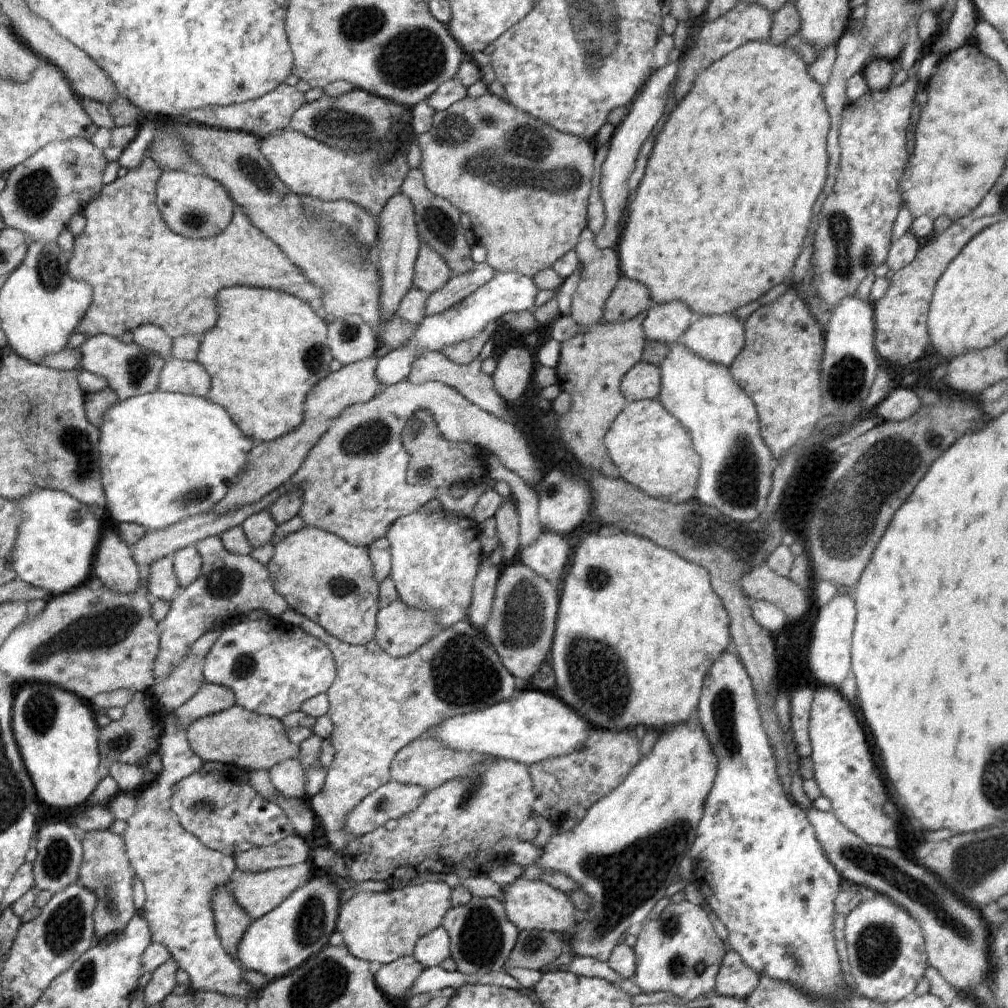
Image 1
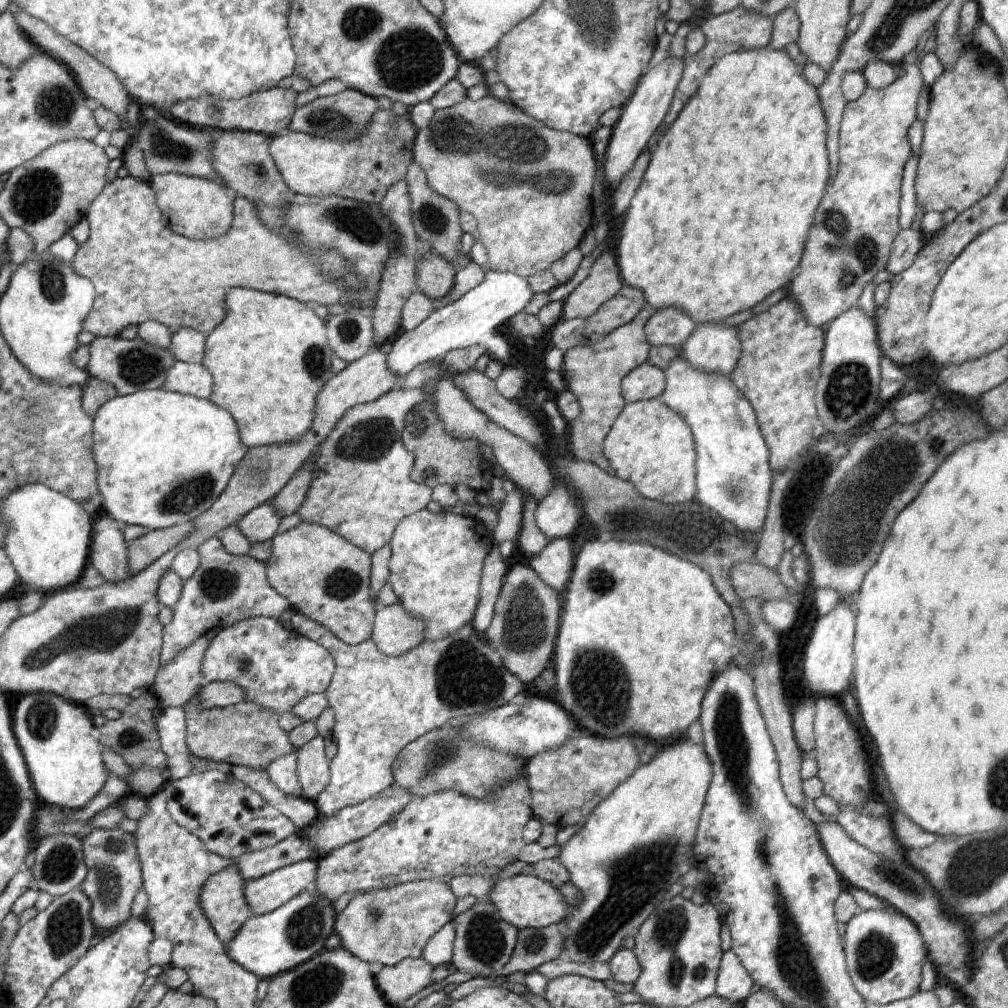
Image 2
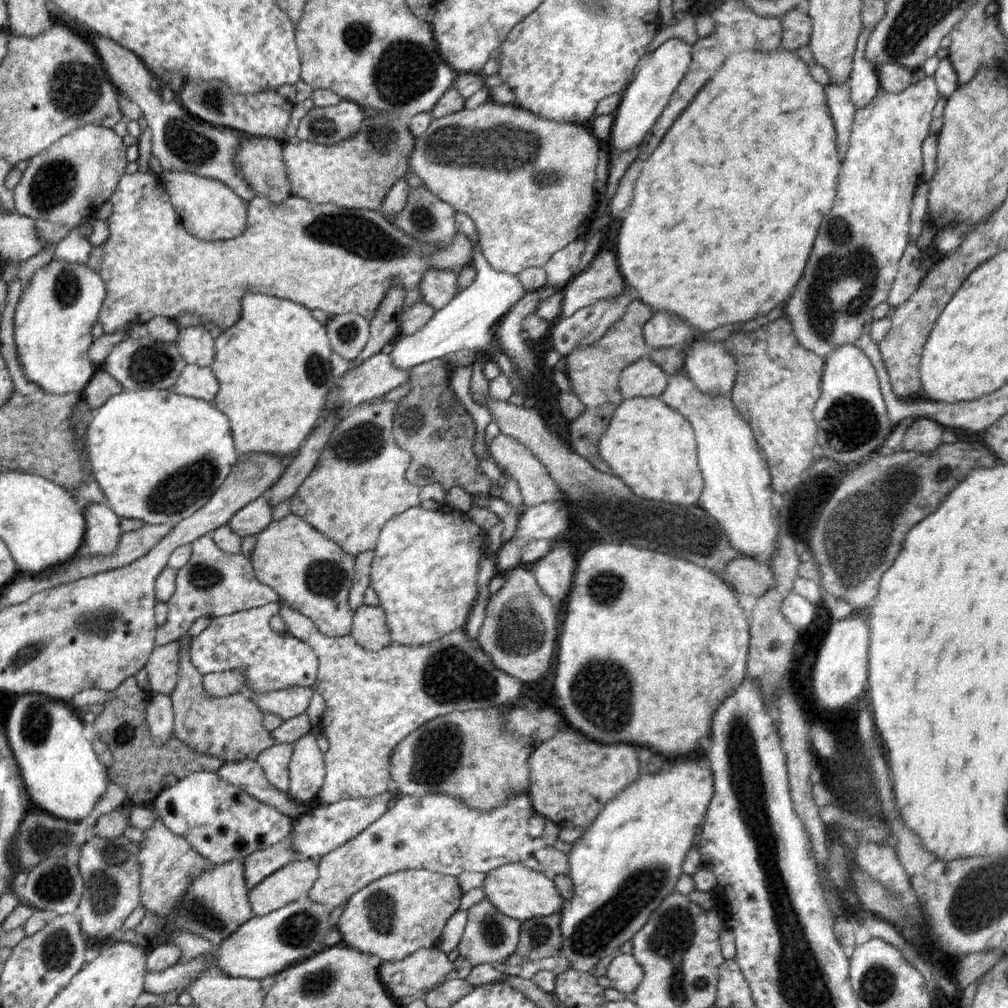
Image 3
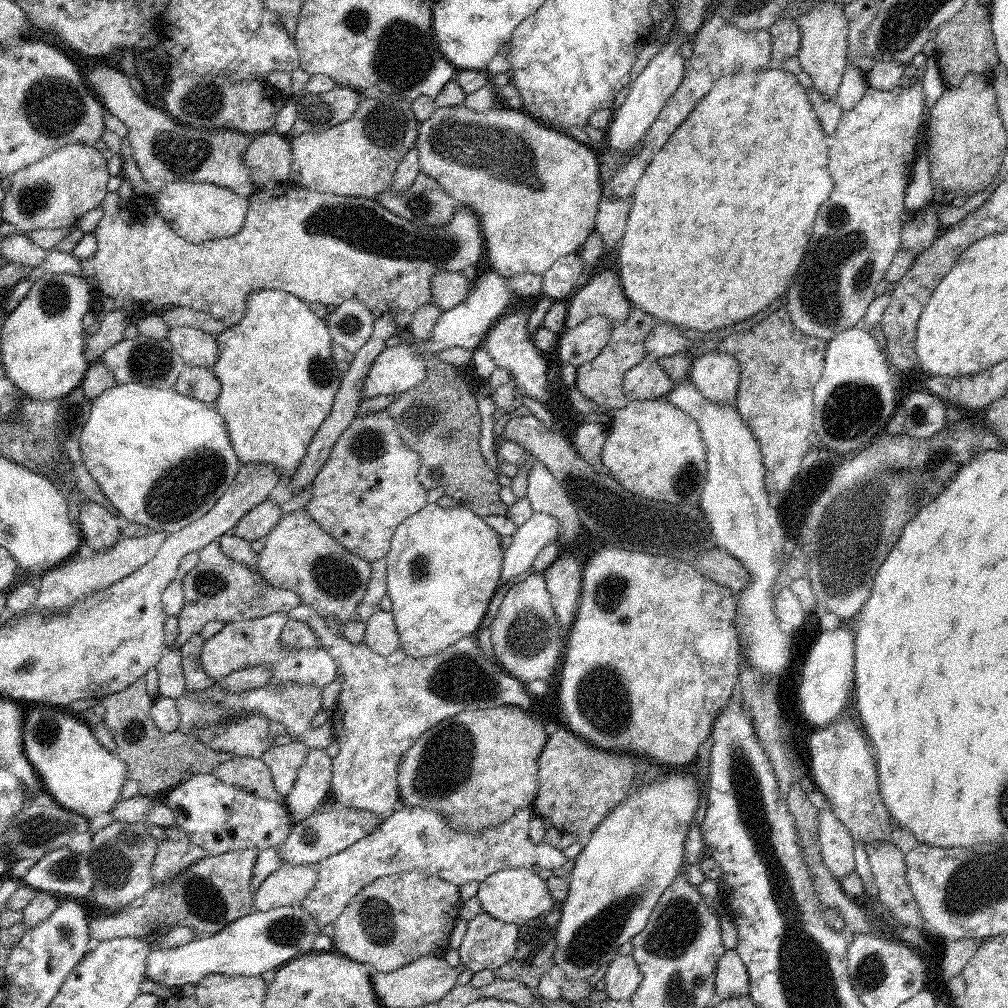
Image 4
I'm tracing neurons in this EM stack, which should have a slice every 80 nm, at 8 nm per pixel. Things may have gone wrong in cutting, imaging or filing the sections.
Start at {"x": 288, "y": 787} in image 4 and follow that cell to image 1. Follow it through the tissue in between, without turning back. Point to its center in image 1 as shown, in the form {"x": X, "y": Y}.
{"x": 290, "y": 778}

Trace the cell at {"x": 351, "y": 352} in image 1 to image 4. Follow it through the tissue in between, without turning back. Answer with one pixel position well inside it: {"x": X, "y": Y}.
{"x": 352, "y": 325}

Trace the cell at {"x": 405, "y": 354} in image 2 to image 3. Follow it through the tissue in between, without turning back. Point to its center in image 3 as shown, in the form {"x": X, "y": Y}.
{"x": 468, "y": 322}

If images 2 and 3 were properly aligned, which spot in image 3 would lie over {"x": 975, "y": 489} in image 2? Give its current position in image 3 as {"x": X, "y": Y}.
{"x": 982, "y": 504}

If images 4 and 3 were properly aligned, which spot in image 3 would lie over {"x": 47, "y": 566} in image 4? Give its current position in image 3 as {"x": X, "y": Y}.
{"x": 44, "y": 557}

